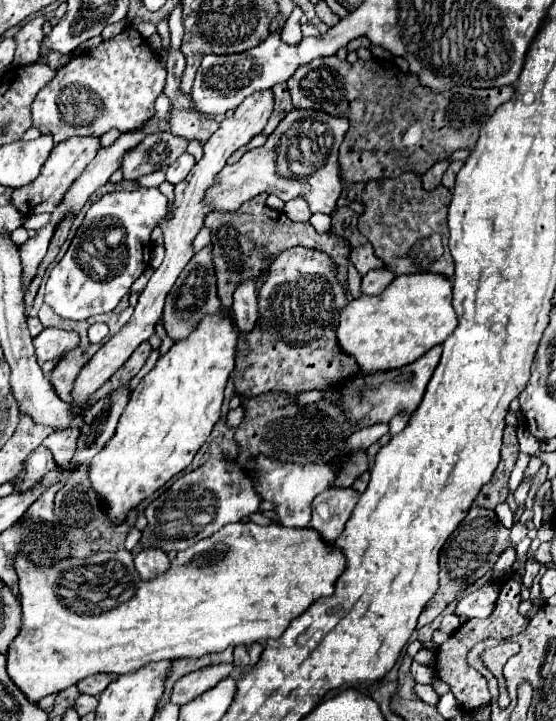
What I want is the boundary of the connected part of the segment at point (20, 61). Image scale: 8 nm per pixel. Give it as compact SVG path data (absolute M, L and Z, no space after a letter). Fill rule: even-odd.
M36 16L18 30L18 34L14 36L14 40L16 40L16 56L14 56L12 66L20 68L20 66L32 64L36 60L38 50L40 50L40 40L44 38L44 32L42 32L44 22L46 22L44 16Z

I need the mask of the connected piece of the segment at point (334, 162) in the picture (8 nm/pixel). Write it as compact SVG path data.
M292 110L268 136L262 148L246 152L234 166L220 172L220 184L208 192L208 204L214 210L232 212L254 196L266 192L288 202L302 196L312 212L332 214L342 192L338 148L348 130L348 118L330 116L320 110Z

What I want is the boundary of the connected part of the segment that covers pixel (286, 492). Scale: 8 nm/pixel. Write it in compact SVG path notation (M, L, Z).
M258 460L260 474L254 482L256 492L264 498L270 500L276 506L276 514L280 518L280 524L290 526L290 528L304 528L310 522L310 504L316 494L332 486L332 480L336 478L336 464L310 464L308 468L300 468L298 464L268 464L268 460Z

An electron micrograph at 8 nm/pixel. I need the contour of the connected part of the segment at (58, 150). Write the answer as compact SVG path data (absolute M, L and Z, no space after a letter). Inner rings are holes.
M72 138L66 142L60 142L54 146L54 150L50 152L48 160L42 166L42 172L38 176L38 180L34 180L32 184L14 190L12 192L12 206L24 216L24 212L30 214L42 214L42 212L52 212L52 208L56 208L56 204L60 204L64 192L68 190L68 184L72 184L72 180L76 180L76 176L80 176L80 172L86 168L86 164L96 156L100 148L100 138Z

